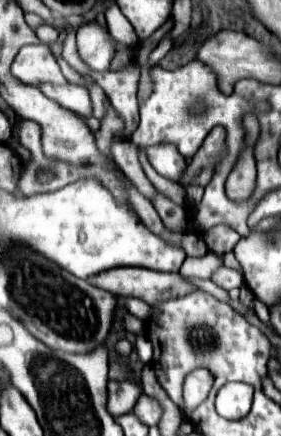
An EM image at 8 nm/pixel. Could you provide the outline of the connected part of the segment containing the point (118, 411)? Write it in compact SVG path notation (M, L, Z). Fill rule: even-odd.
M109 381L107 385L107 411L113 417L125 415L133 409L141 395L141 387L135 381Z

